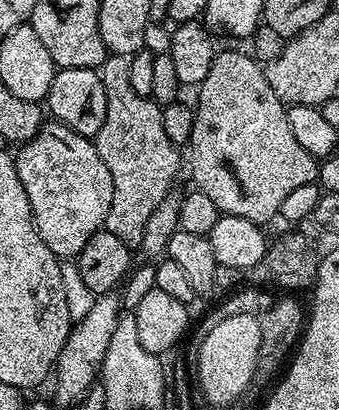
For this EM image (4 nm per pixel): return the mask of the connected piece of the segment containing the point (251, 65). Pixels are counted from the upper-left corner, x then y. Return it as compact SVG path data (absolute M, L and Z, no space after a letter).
M227 49L216 52L213 63L209 67L209 75L205 75L205 79L197 86L199 93L199 102L194 102L193 108L195 118L193 119L193 135L189 142L189 150L191 149L191 177L195 180L194 188L198 192L209 195L209 199L213 199L213 203L217 203L220 214L237 215L241 219L249 219L250 221L258 221L266 223L272 216L278 214L281 203L290 193L297 187L305 187L305 183L315 181L319 176L319 161L313 155L309 155L309 151L305 151L305 147L301 147L301 143L297 143L297 139L293 136L293 130L289 127L289 119L287 118L288 106L277 95L277 91L273 91L273 87L269 87L269 79L267 78L264 66L252 56L250 52L238 53L235 49Z

